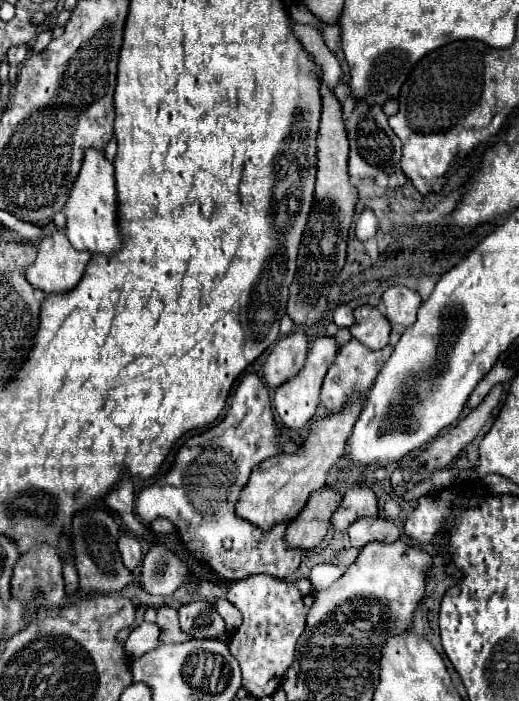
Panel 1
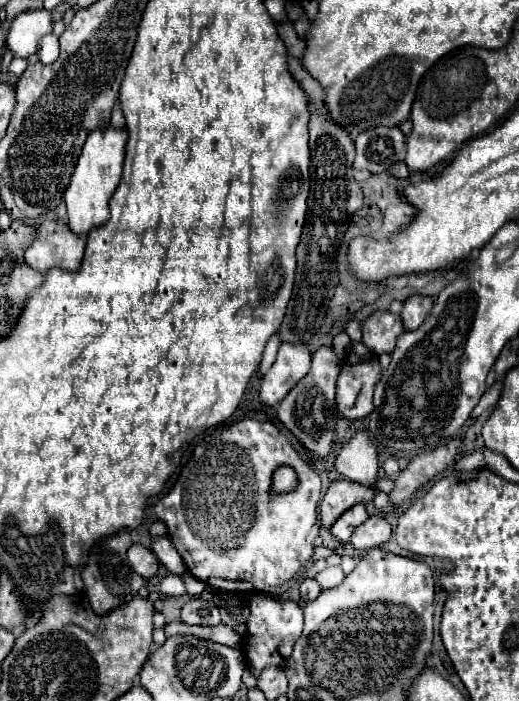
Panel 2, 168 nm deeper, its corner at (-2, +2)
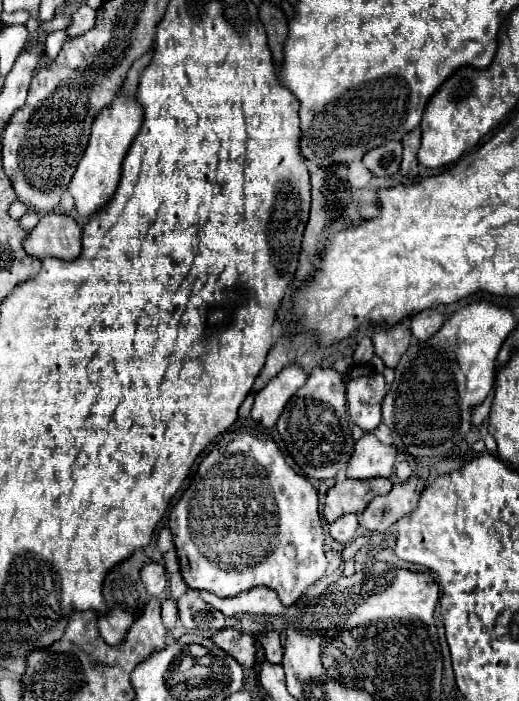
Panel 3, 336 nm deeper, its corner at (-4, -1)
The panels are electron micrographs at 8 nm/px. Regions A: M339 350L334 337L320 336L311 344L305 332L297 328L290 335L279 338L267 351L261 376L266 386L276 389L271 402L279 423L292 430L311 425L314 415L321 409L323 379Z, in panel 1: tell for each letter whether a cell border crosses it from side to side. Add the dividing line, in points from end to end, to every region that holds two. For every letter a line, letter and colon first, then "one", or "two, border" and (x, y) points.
A: two, border (311, 344), (307, 350), (302, 369), (275, 388)

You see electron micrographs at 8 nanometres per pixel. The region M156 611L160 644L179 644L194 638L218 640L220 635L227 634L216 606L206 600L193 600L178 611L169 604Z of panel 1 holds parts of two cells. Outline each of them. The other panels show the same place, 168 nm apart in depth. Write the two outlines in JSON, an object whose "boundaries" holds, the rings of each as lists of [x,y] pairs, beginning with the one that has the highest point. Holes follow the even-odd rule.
{"boundaries":[[[[193,600],[182,605],[178,610],[178,618],[182,631],[195,639],[218,640],[220,635],[227,634],[225,622],[216,606],[206,600]]],[[[167,604],[164,607],[156,608],[157,627],[159,627],[160,644],[179,644],[194,639],[182,631],[178,618],[178,611]]]]}

